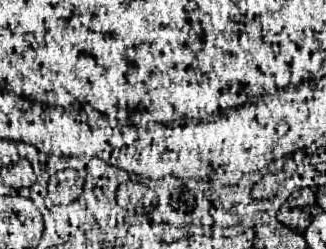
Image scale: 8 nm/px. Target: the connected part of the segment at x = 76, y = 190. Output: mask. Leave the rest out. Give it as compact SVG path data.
M74 169L54 171L46 183L48 199L56 205L72 203L74 199L78 199L82 195L82 187L84 187L84 179Z

